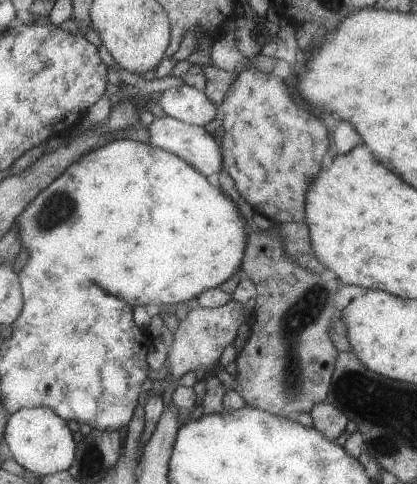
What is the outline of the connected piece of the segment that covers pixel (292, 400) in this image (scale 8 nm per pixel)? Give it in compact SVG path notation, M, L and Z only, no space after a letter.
M245 223L245 252L243 252L243 258L241 258L241 273L239 274L239 280L249 280L255 286L256 298L254 307L250 314L249 328L251 334L247 338L247 342L241 352L239 352L233 359L235 363L235 370L237 372L234 379L232 376L224 375L220 373L220 380L222 381L223 387L227 390L233 390L239 394L239 396L245 401L247 407L253 409L259 409L267 412L268 414L273 414L274 416L279 417L293 417L293 413L296 412L309 412L315 404L319 402L324 402L326 398L326 393L328 392L327 384L329 384L329 376L333 373L335 366L335 358L337 358L338 351L333 346L331 338L329 337L329 326L331 322L337 317L340 317L337 306L335 306L335 290L339 288L339 278L331 271L326 270L323 273L317 274L317 272L311 272L311 270L305 270L301 266L297 266L297 263L294 261L287 262L283 258L283 236L279 233L279 225L277 223L272 223L272 225L267 228L267 230L258 230L257 232L250 231L248 225Z

